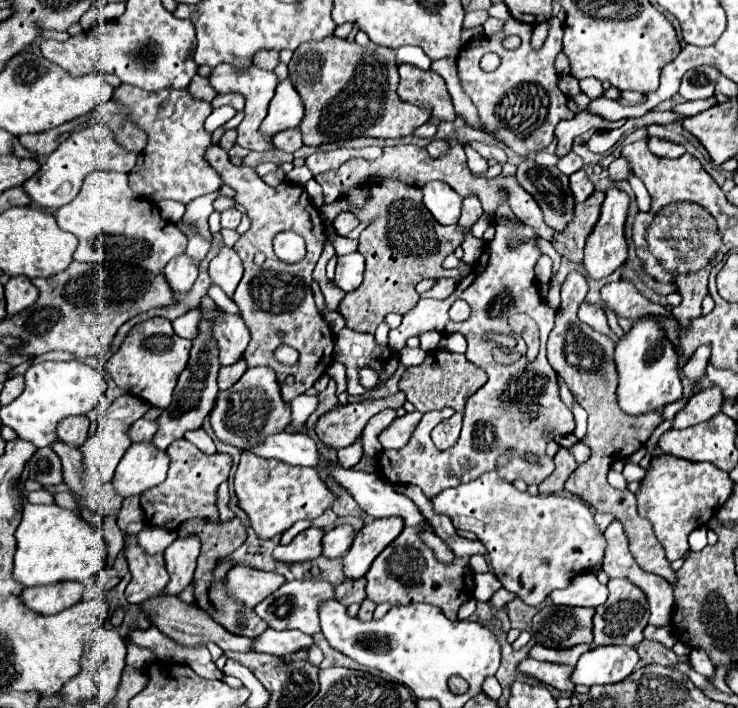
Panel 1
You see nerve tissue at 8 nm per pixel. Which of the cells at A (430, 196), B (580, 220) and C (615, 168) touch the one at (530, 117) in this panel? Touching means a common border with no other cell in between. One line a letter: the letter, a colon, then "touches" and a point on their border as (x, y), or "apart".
A: apart
B: apart
C: apart

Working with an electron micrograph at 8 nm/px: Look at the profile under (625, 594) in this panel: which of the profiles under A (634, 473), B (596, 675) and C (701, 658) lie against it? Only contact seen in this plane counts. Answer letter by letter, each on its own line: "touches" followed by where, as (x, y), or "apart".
A: apart
B: touches (615, 644)
C: apart

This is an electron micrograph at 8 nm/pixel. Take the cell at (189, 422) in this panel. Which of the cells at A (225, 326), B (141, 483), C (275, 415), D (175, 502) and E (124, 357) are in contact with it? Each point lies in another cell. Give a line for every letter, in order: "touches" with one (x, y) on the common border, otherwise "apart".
A: touches (212, 336)
B: touches (157, 447)
C: touches (214, 402)
D: touches (173, 441)
E: touches (179, 375)

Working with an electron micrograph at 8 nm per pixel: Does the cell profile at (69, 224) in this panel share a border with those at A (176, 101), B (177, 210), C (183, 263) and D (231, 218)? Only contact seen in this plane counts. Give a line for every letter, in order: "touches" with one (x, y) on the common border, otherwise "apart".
A: touches (138, 194)
B: touches (163, 216)
C: touches (170, 260)
D: apart

